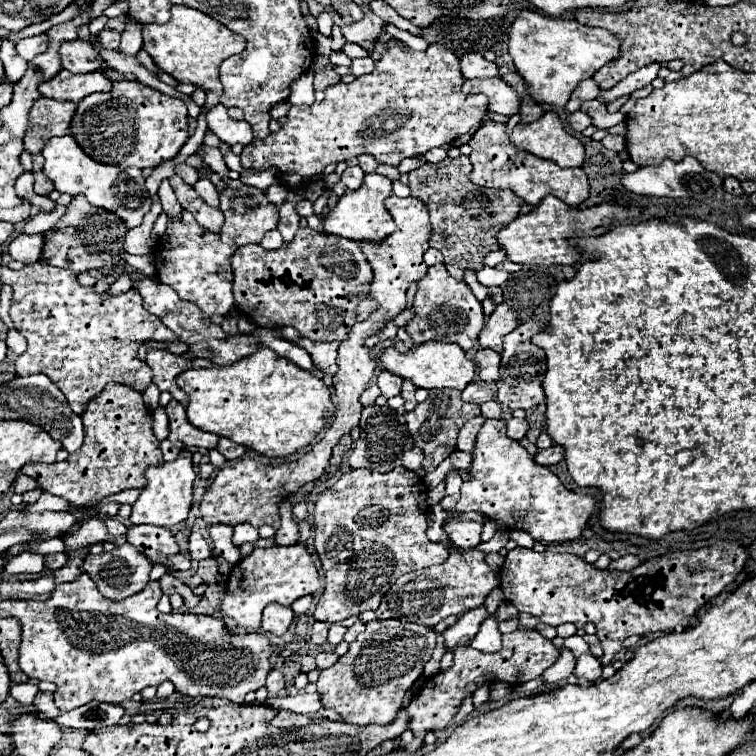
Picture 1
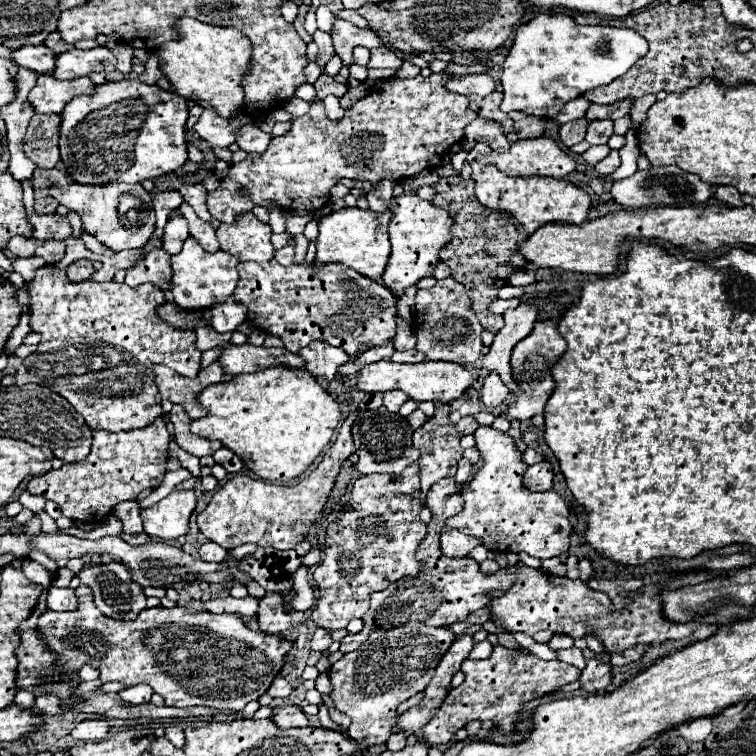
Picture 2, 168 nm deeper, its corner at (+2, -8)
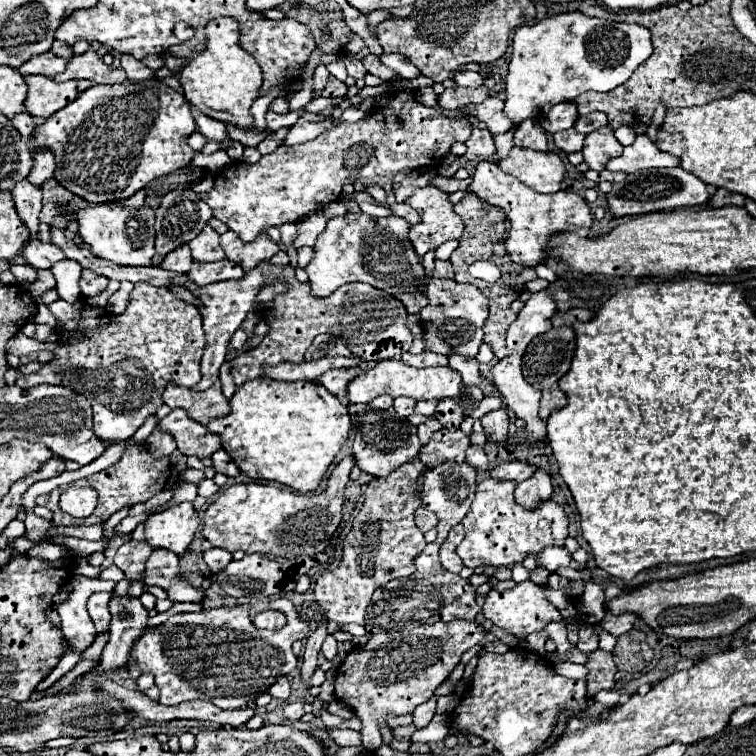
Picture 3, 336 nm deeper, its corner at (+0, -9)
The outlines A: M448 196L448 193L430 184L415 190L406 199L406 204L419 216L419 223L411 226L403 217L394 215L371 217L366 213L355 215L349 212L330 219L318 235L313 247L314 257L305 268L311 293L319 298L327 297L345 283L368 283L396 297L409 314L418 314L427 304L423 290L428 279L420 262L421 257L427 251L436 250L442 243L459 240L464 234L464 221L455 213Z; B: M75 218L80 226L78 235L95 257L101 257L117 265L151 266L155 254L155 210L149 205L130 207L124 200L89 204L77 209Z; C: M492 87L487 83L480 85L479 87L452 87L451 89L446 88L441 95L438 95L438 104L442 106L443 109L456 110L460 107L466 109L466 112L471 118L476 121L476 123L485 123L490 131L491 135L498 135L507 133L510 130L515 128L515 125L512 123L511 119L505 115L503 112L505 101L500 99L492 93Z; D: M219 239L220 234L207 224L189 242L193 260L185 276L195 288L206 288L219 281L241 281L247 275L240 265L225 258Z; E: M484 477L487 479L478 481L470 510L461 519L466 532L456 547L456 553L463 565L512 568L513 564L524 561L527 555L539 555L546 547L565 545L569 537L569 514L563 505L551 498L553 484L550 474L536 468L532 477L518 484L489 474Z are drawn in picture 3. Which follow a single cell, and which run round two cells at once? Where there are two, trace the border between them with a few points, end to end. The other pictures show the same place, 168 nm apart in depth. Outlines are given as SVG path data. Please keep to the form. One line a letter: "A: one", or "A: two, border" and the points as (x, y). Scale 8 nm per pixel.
A: two, border (411, 226), (406, 231), (406, 239), (414, 253), (420, 258)
B: one
C: two, border (492, 93), (484, 100), (470, 103), (465, 108)
D: two, border (224, 258), (212, 261), (193, 260)
E: two, border (516, 484), (514, 487), (514, 499), (523, 506), (533, 508), (542, 500), (551, 498)

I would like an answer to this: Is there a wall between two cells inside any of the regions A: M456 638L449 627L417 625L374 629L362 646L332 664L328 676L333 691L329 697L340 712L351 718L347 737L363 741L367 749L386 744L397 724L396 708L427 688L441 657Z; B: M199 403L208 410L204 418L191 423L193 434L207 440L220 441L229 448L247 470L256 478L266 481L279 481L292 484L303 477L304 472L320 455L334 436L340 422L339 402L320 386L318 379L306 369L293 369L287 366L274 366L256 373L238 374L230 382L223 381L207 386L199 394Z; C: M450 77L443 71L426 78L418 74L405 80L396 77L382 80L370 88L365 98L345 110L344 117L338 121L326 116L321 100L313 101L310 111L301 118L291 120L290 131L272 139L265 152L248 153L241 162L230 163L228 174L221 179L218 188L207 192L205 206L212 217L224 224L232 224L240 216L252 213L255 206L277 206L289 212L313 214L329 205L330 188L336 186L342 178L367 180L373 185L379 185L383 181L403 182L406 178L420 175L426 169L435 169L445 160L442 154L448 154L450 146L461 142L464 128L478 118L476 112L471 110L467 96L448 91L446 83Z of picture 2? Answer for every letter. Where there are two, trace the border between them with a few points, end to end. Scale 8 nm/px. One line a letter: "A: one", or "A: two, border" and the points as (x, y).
A: one
B: one
C: one

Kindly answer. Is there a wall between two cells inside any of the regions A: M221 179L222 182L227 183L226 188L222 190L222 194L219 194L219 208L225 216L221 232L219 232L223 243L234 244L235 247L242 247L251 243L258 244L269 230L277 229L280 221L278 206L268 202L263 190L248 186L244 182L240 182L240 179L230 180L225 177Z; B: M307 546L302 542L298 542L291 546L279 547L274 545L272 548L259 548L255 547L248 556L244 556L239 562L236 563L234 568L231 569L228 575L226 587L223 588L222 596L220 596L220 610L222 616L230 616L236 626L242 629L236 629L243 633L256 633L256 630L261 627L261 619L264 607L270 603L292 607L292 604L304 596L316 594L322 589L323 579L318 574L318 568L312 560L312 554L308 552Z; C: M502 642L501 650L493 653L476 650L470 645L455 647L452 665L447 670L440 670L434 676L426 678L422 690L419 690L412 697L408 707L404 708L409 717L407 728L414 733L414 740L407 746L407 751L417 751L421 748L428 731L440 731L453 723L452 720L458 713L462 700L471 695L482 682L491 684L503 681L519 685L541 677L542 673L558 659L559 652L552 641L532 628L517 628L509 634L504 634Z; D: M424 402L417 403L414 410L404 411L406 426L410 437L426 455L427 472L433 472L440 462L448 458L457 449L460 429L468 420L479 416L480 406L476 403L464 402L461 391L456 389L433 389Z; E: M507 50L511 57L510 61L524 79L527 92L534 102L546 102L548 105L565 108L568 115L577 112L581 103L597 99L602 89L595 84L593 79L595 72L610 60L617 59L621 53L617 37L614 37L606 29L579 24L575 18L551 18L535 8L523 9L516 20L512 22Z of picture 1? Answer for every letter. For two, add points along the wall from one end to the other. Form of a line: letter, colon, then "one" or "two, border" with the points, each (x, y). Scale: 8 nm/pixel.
A: one
B: one
C: one
D: one
E: two, border (592, 78), (587, 77), (571, 92), (564, 107)

